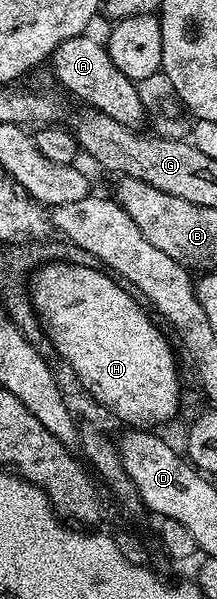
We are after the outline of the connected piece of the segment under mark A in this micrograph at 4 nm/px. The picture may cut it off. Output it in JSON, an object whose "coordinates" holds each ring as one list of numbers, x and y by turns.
{"coordinates":[[84,34,77,38,69,38,57,46,55,55,49,61,50,67,55,67,55,76,59,84,67,92,72,92,89,108,95,108,101,114,109,114,116,122,136,129,140,127,145,114,145,107,138,93,138,83,130,80,117,66,113,66,113,58,109,58,106,47]]}

